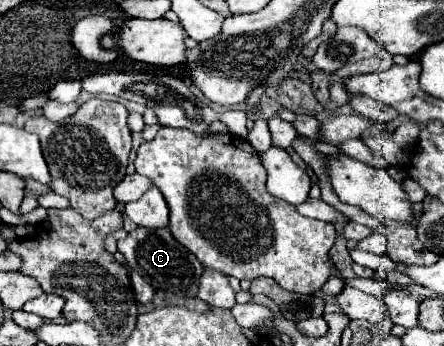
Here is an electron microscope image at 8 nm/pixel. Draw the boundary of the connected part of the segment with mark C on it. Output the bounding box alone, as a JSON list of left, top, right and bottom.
[118,228,202,296]

